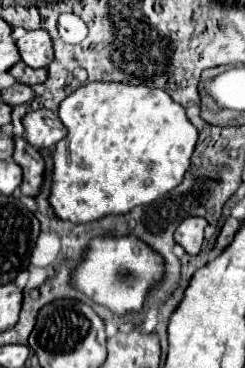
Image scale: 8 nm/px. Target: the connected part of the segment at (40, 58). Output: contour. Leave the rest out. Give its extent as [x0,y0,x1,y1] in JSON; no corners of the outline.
[16,30,54,68]

